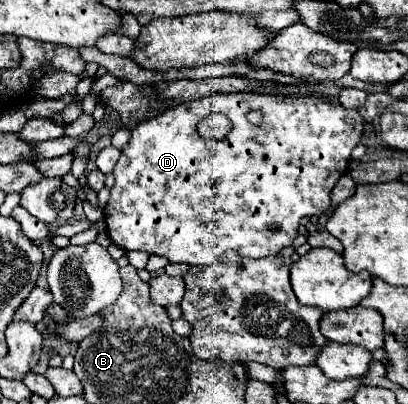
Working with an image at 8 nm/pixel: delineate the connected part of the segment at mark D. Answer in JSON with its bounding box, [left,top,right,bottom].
[104,93,364,265]

